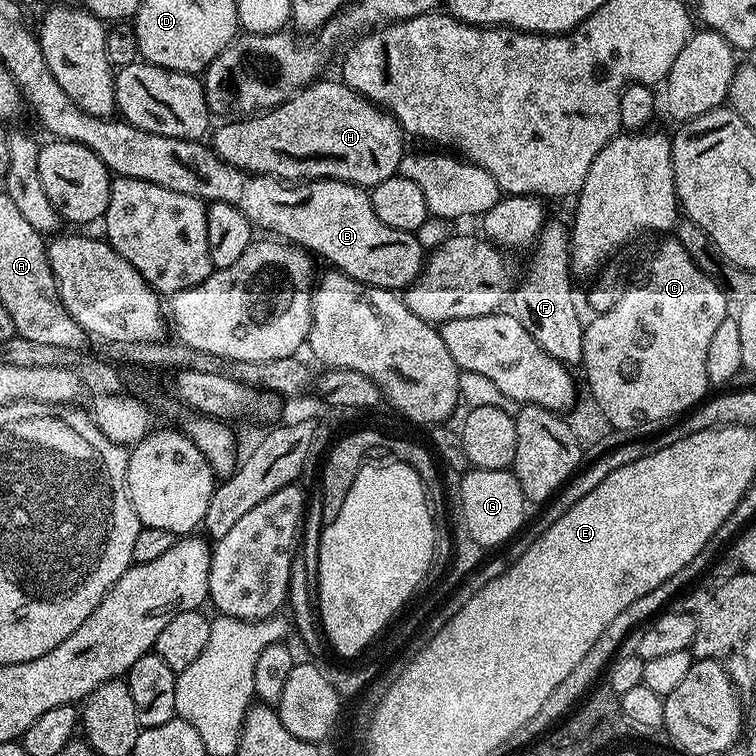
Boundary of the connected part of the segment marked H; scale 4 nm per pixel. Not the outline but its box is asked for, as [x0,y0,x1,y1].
[210,80,406,190]

